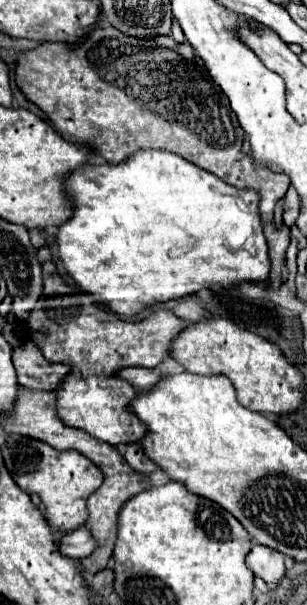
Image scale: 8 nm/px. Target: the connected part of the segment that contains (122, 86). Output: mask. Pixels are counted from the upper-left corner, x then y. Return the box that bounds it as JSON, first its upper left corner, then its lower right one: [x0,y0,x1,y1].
[16,26,290,288]

